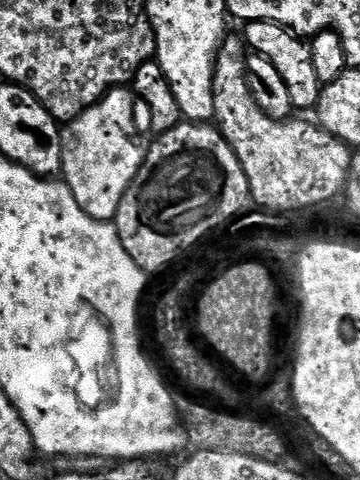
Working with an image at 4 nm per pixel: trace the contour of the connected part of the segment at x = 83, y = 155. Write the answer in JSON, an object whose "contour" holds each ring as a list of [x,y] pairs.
{"contour":[[[119,88],[105,94],[97,104],[89,106],[78,118],[65,123],[62,130],[62,173],[68,188],[72,188],[72,196],[76,196],[76,204],[101,222],[114,219],[120,208],[120,200],[124,200],[124,192],[136,180],[136,172],[140,172],[144,157],[144,146],[138,143],[138,126],[134,123],[134,106],[136,98],[129,89]]]}

